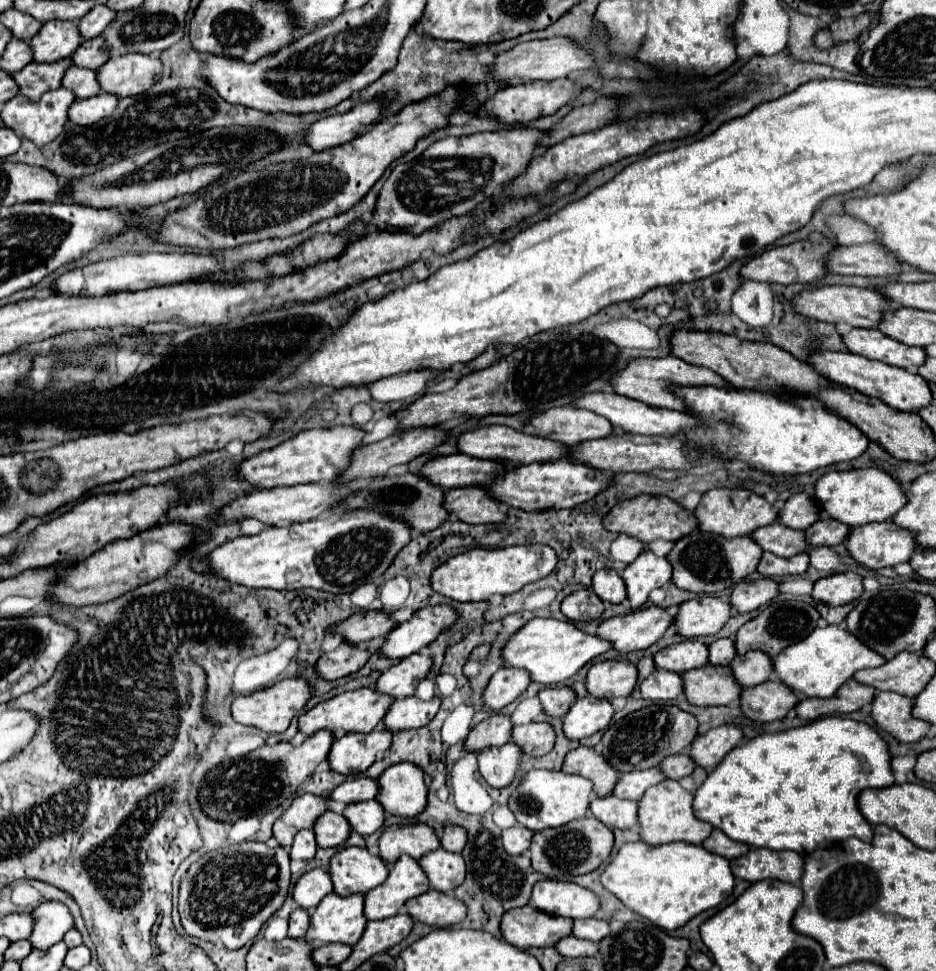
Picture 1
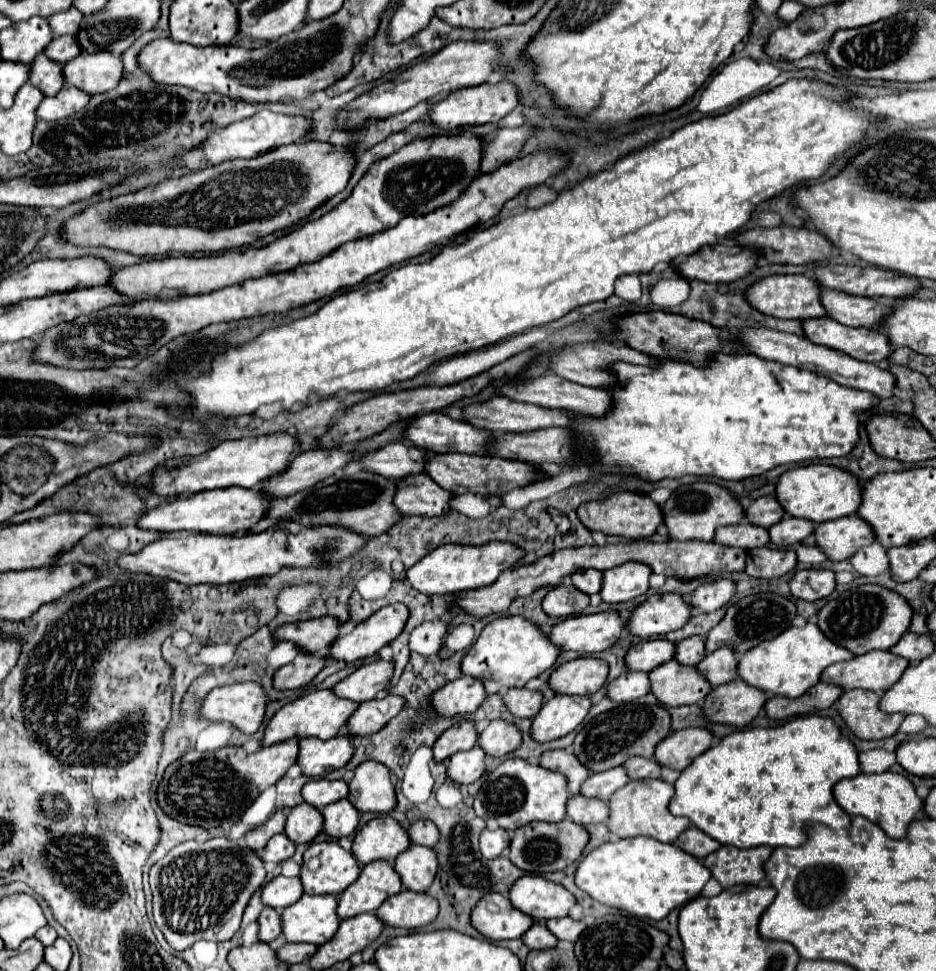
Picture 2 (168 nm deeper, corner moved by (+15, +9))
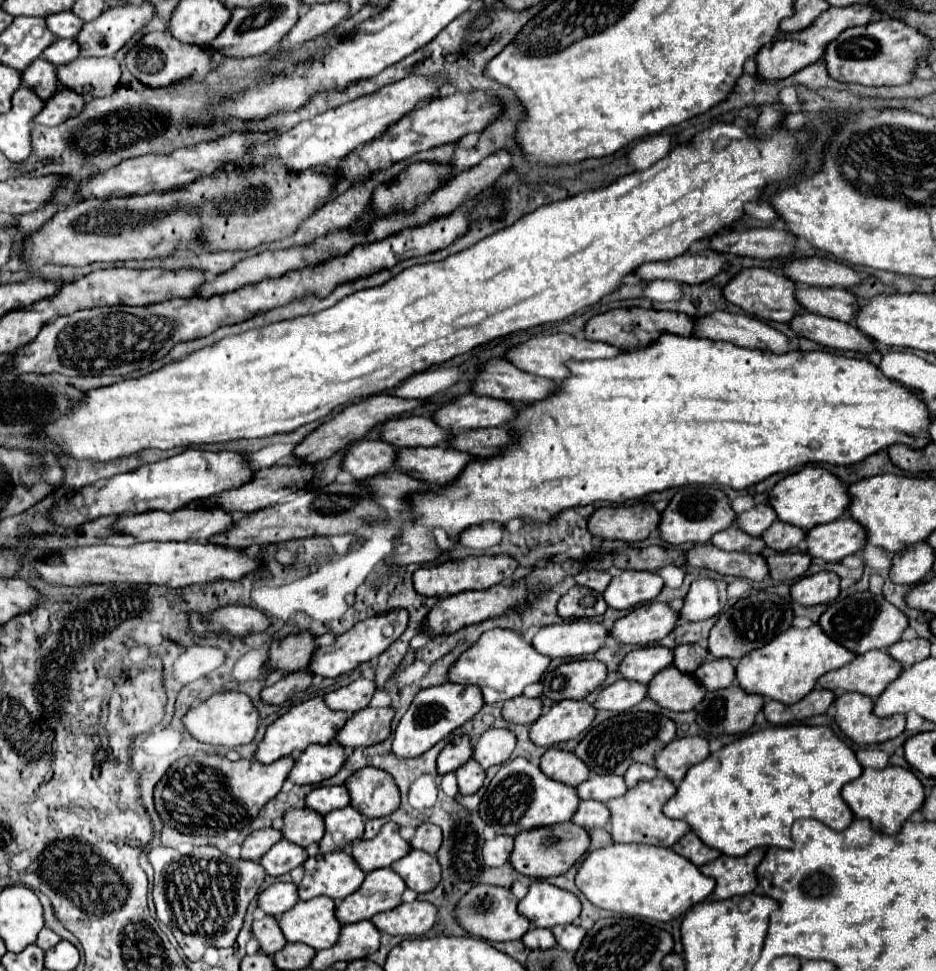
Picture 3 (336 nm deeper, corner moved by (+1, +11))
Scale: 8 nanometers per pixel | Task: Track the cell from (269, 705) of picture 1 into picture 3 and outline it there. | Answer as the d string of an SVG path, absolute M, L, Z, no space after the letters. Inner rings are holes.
M229 691L229 693L211 695L199 707L189 709L181 721L187 729L187 733L201 743L209 743L215 747L219 747L219 745L221 747L239 747L239 745L253 741L257 727L259 727L259 713L247 695Z

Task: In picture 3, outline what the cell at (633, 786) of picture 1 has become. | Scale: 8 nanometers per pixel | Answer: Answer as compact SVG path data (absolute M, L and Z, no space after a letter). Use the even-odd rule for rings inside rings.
M591 775L587 781L575 787L579 799L595 799L601 803L607 803L609 799L615 799L619 795L627 793L627 787L623 783L623 777L615 775Z

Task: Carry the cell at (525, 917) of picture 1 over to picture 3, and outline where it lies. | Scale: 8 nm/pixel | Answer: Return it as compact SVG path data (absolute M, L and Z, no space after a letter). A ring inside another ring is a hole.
M475 885L463 895L455 909L453 909L455 921L473 937L485 939L485 941L515 941L521 939L529 931L527 919L517 915L517 899L515 895L505 887L495 885Z

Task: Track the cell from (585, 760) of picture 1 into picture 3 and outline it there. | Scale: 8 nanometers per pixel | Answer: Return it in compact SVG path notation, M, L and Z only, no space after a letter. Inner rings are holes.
M547 749L541 757L541 771L555 781L561 781L565 785L577 787L589 777L587 765L579 761L575 753L561 751L561 749Z

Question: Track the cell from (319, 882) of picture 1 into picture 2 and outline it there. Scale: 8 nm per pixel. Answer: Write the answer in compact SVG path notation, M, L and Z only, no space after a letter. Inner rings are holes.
M275 877L263 887L263 903L269 907L275 907L277 911L293 905L303 895L303 885L299 877Z

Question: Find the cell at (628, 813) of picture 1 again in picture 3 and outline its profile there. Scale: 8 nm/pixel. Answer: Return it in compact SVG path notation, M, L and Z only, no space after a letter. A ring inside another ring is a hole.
M581 801L579 809L571 817L571 821L583 829L593 829L593 827L607 827L609 823L609 811L605 803L599 801Z

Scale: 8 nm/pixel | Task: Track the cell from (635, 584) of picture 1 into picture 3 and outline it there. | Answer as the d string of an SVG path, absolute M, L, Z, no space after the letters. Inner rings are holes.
M625 569L619 577L613 577L603 591L605 603L613 609L629 609L641 603L653 601L663 589L663 579L655 573Z

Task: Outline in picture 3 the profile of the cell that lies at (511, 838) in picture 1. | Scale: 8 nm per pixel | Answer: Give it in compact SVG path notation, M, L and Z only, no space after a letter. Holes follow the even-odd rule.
M497 835L495 839L485 841L485 845L483 845L483 861L489 867L499 867L499 865L509 861L511 847L513 847L513 839L511 837Z

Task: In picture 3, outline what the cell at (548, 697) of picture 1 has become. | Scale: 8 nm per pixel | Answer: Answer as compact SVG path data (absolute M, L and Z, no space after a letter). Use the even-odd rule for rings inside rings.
M515 697L507 699L501 709L501 717L511 723L523 723L531 725L537 717L541 715L541 701L539 699L529 699L529 697Z

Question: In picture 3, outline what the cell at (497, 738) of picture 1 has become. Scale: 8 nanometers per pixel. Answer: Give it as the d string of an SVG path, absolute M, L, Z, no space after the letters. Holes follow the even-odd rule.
M467 735L451 739L437 757L437 775L451 773L451 771L459 769L461 765L465 765L471 759L471 751L473 751L473 747L471 747L471 741Z

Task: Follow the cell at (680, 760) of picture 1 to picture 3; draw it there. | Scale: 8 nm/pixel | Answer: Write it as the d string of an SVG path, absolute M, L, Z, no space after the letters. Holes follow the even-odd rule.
M631 763L631 767L623 775L627 787L635 787L639 781L647 781L647 779L653 779L653 777L657 777L655 767L653 765L643 765L643 763Z

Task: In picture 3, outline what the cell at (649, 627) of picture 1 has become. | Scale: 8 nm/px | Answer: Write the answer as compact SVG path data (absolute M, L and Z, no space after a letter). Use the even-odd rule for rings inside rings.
M571 621L559 625L541 627L539 633L533 637L531 645L541 655L551 659L565 659L565 657L581 657L595 653L603 641L607 639L607 629L601 623L591 621Z

